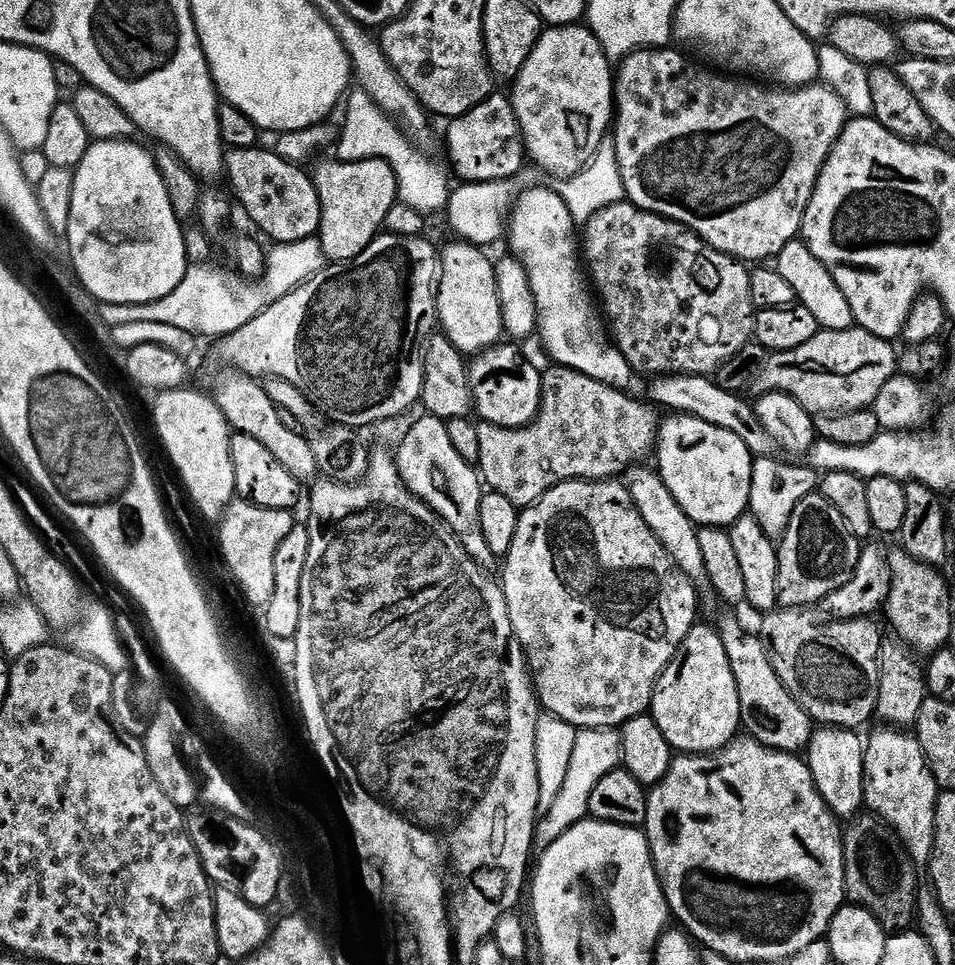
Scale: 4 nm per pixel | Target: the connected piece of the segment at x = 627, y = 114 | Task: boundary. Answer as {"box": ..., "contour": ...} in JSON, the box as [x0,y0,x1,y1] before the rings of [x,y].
{"box":[614,48,850,262],"contour":[[[641,48],[639,52],[631,52],[619,61],[618,71],[614,76],[614,143],[616,162],[624,183],[627,203],[638,206],[644,212],[653,212],[664,216],[667,220],[685,224],[691,232],[703,238],[711,248],[725,252],[727,256],[735,256],[741,262],[771,261],[782,250],[782,246],[786,246],[801,235],[804,207],[810,202],[812,192],[816,188],[816,180],[820,177],[824,163],[832,153],[836,139],[850,119],[848,105],[835,88],[827,87],[820,82],[813,82],[807,86],[765,86],[763,83],[749,82],[744,78],[729,78],[707,67],[695,68],[683,56],[685,55],[683,51],[680,51],[681,53],[668,51],[672,50]]]}

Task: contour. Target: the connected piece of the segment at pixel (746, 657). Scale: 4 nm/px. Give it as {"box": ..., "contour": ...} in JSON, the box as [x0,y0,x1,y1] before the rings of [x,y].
{"box":[714,616,814,754],"contour":[[[736,616],[722,617],[720,621],[715,621],[714,627],[722,638],[722,646],[726,646],[730,670],[734,670],[743,731],[767,748],[793,754],[803,753],[812,740],[814,721],[808,717],[806,710],[802,710],[802,706],[798,706],[798,702],[794,702],[778,678],[763,639],[756,634],[751,636]]]}

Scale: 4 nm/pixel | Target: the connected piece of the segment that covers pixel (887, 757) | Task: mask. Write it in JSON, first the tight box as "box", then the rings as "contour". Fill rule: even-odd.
{"box":[864,726,938,858],"contour":[[[892,726],[881,727],[881,732],[876,732],[872,737],[867,737],[864,750],[864,804],[875,815],[879,816],[889,828],[892,829],[895,839],[912,856],[927,858],[932,855],[932,843],[934,842],[934,818],[936,817],[936,797],[938,789],[936,779],[928,769],[928,760],[920,749],[915,735],[897,730]]]}

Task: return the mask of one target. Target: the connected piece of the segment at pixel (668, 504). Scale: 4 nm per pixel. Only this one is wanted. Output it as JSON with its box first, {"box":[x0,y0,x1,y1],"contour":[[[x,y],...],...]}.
{"box":[626,466,703,577],"contour":[[[632,466],[627,469],[626,483],[628,493],[646,526],[658,538],[658,542],[668,551],[668,556],[672,563],[684,573],[685,576],[695,577],[699,568],[703,568],[702,550],[698,547],[698,528],[692,523],[692,519],[684,513],[682,506],[674,502],[674,494],[666,486],[666,482],[660,477],[659,471],[655,467],[640,468]]]}

